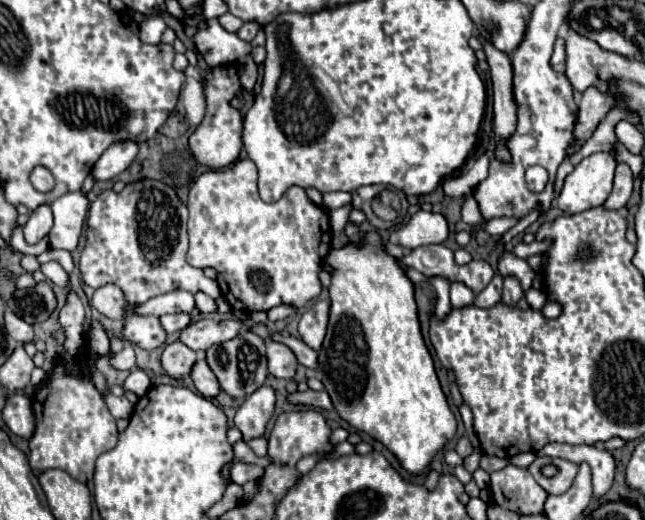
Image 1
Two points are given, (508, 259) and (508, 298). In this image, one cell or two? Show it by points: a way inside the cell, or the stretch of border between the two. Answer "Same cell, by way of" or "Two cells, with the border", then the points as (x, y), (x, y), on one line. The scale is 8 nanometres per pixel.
Two cells, with the border (503, 277), (515, 276), (515, 278), (518, 278), (524, 293)

